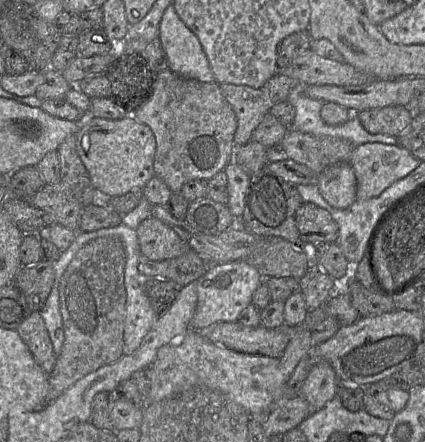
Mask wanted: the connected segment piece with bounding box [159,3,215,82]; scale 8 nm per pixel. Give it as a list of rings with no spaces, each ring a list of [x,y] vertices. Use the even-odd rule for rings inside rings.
[[[174,3],[169,5],[160,22],[159,39],[171,71],[202,82],[215,82],[214,73],[198,37],[180,19]]]

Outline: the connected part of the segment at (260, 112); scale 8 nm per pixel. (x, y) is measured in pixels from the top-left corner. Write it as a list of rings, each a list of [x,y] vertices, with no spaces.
[[[221,83],[220,89],[237,116],[234,144],[242,146],[252,139],[255,129],[264,116],[270,113],[272,104],[261,88]]]

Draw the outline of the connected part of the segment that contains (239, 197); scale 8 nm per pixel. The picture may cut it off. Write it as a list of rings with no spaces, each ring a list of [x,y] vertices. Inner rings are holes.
[[[233,152],[224,170],[228,178],[228,207],[232,215],[238,220],[244,212],[251,176],[235,162]]]

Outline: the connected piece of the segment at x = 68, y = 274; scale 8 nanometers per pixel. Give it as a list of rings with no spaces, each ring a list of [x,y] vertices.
[[[116,237],[86,243],[74,256],[59,284],[64,342],[55,367],[48,375],[47,403],[87,374],[120,360],[123,354],[127,293],[124,283],[126,253]]]

